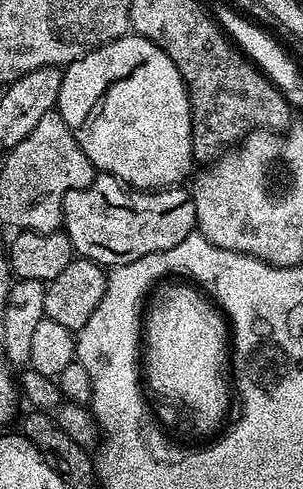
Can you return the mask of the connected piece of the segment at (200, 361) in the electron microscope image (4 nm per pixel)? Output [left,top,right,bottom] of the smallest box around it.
[143,280,231,440]

